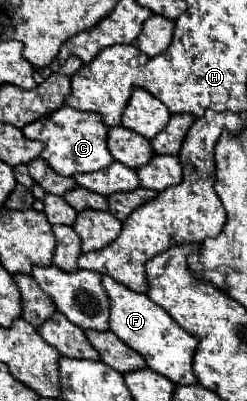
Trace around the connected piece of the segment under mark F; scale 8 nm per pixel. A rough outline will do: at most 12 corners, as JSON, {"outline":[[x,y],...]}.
{"outline":[[104,275],[110,329],[178,385],[198,383],[186,333],[146,295]]}

